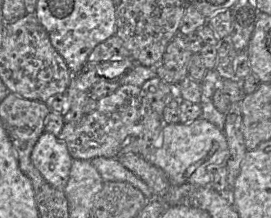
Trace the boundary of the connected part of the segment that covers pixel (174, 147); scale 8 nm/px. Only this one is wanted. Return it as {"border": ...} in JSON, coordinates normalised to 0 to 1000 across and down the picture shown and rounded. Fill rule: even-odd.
{"border":[[[731,541],[705,564],[605,569],[594,670],[557,683],[528,725],[594,771],[638,849],[705,839],[779,853],[786,794],[819,757],[834,757],[841,661],[815,592],[749,541]]]}

